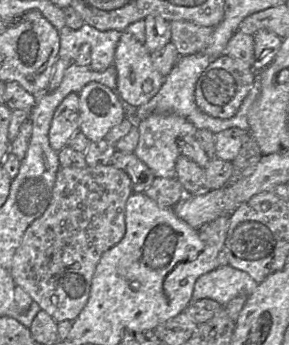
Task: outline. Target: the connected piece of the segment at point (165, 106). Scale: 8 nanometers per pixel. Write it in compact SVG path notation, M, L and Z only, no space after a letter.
M204 54L180 56L170 73L165 76L164 83L158 93L147 103L137 107L136 121L142 121L154 114L176 114L186 118L197 129L206 129L214 134L233 127L249 130L248 111L241 110L241 107L233 117L220 119L203 113L196 105L194 98L196 83L213 61L214 58Z

